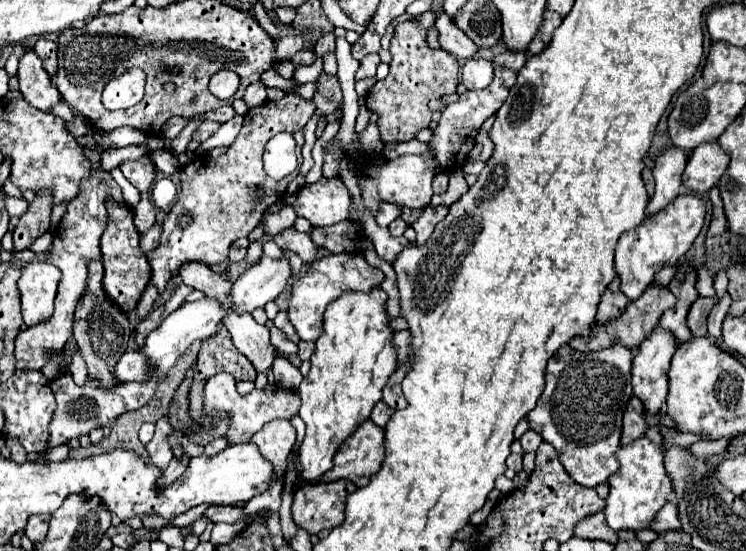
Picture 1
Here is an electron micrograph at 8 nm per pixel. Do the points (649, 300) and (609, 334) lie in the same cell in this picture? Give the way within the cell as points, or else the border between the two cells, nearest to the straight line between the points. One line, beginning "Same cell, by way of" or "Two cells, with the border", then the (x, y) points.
Same cell, by way of (636, 313)

